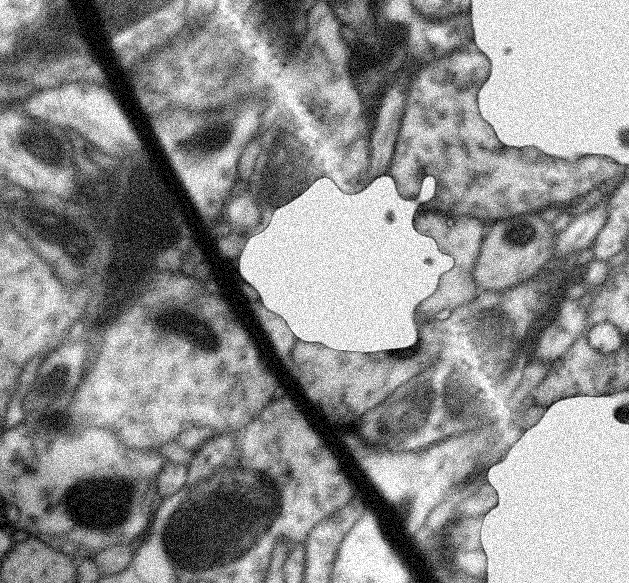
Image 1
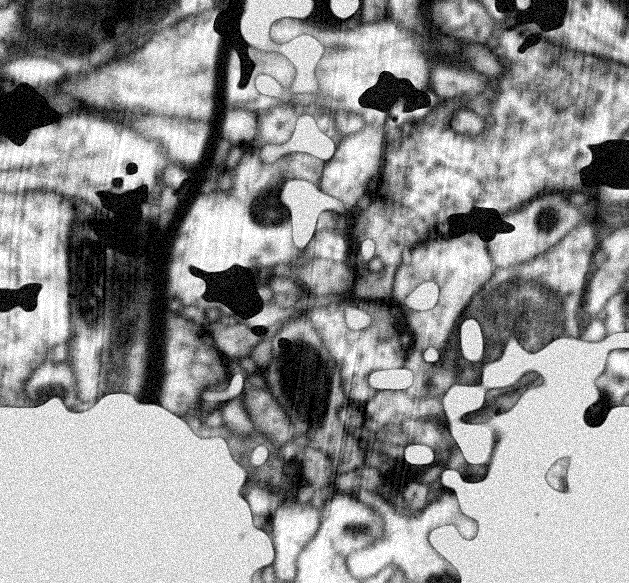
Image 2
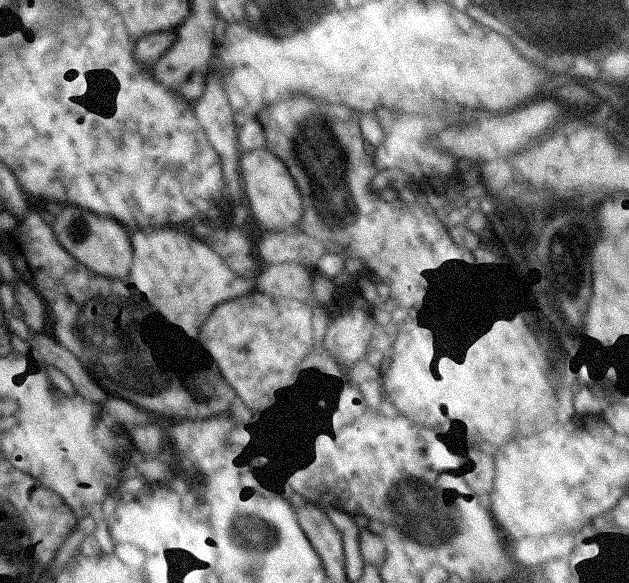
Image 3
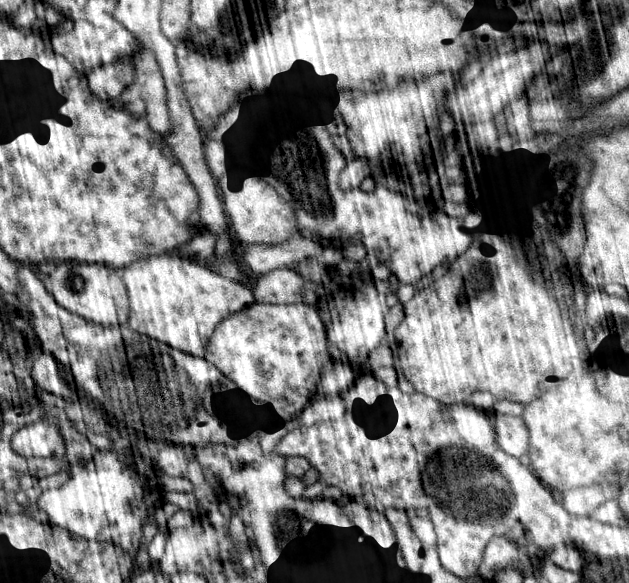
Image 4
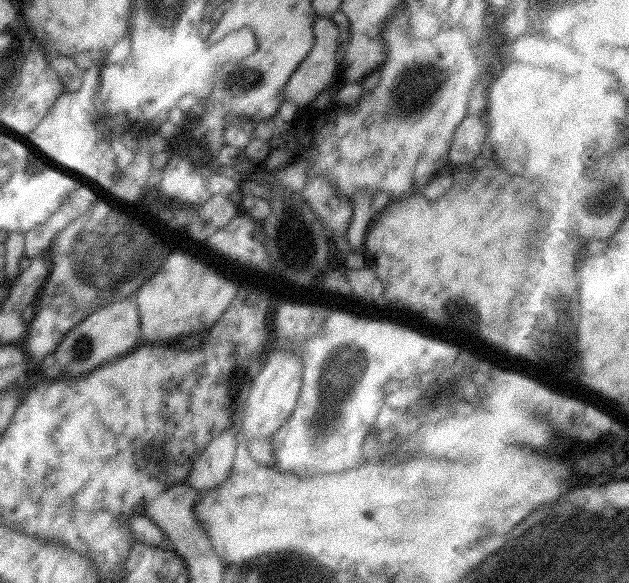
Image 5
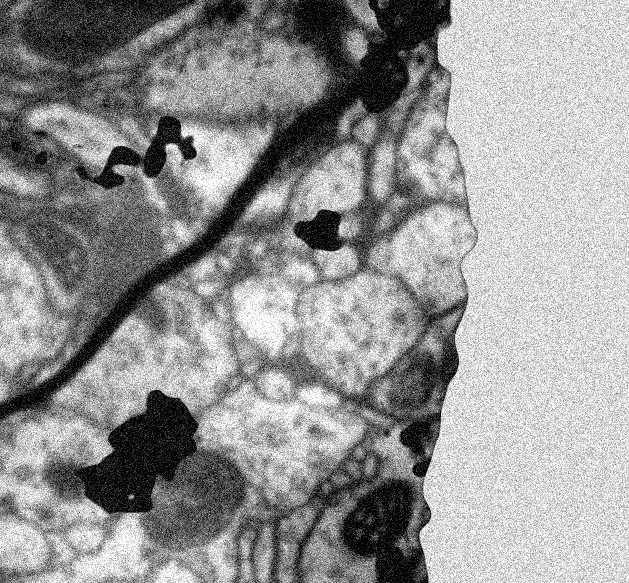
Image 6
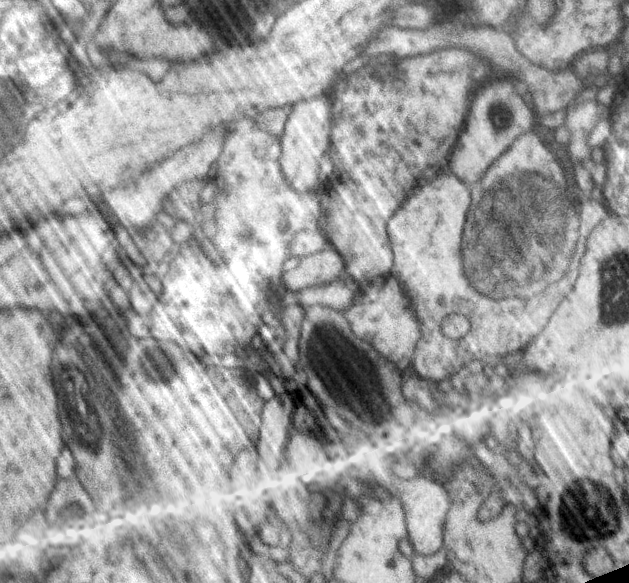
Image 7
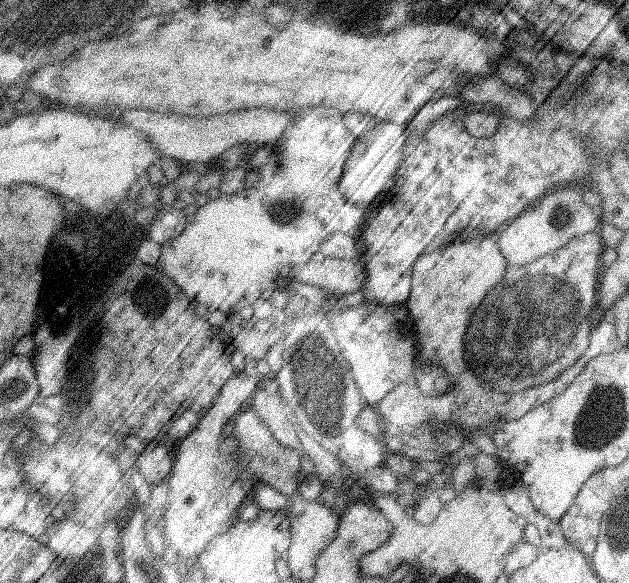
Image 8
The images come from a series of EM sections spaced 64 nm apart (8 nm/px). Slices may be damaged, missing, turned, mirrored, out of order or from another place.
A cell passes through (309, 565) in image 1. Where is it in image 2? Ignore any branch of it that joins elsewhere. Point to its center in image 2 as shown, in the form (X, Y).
(294, 525)

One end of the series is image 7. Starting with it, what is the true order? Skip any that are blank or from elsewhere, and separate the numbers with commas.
7, 8, 2, 5, 3, 4, 6, 1

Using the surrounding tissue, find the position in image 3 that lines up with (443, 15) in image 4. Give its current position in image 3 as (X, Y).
(497, 48)

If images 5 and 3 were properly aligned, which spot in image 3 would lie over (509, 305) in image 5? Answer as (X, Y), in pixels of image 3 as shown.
(522, 320)

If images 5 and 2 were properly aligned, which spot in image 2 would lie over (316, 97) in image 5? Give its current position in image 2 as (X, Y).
(289, 509)

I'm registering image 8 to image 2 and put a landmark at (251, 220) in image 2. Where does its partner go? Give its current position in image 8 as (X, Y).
(268, 223)

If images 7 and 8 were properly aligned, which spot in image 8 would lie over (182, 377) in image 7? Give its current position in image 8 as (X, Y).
(167, 315)

